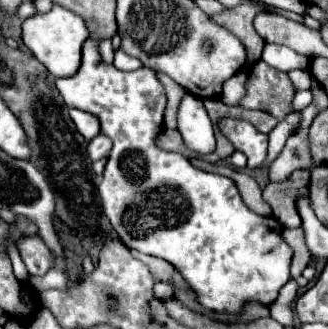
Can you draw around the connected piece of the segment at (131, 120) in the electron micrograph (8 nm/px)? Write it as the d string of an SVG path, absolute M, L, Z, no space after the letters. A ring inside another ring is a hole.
M89 37L85 43L83 43L83 61L81 61L81 67L77 71L77 75L69 77L69 79L57 79L57 89L59 93L63 95L65 103L69 107L77 107L81 111L87 111L87 113L93 113L101 119L101 129L105 131L105 135L113 141L113 149L109 153L109 159L107 159L107 165L105 165L105 173L103 173L103 181L99 183L99 197L101 197L101 207L103 207L103 213L107 215L107 219L111 221L113 229L117 231L119 239L127 243L129 249L137 249L141 253L149 253L149 255L155 255L155 257L161 257L169 263L173 263L181 275L185 277L185 281L189 281L191 289L197 293L199 297L199 303L207 309L213 309L213 311L227 311L227 313L237 313L245 301L259 301L263 305L269 305L273 303L273 299L277 299L279 295L279 289L291 279L289 275L289 263L291 263L291 251L289 251L289 245L281 239L281 231L279 231L279 223L273 219L273 217L261 217L257 213L253 213L241 199L239 195L239 189L235 185L233 179L229 177L223 177L223 175L217 175L217 173L207 173L207 171L201 171L197 167L191 165L191 161L187 157L183 157L181 153L173 153L173 151L165 151L165 149L159 149L155 145L155 137L163 131L163 111L165 111L165 105L167 105L167 97L165 97L165 89L163 85L159 83L157 75L153 69L137 69L137 71L131 71L131 73L125 73L125 71L119 71L115 65L107 65L103 63L101 55L99 55L99 43L97 39Z

